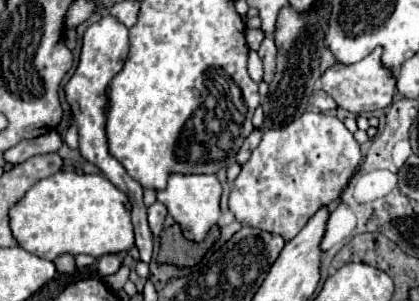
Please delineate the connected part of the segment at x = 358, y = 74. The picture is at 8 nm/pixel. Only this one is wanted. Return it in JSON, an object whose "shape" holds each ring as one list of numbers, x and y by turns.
{"shape":[[383,47,373,49,367,57,363,57,357,63,351,65,343,65,343,63,335,63,331,65,323,75,321,75,321,83,319,87,329,93,339,107,361,115,361,113,369,113,369,111,377,111,383,107,389,107,393,103,393,97,397,93,397,75,393,71,389,71,383,63,381,63,381,53]]}

